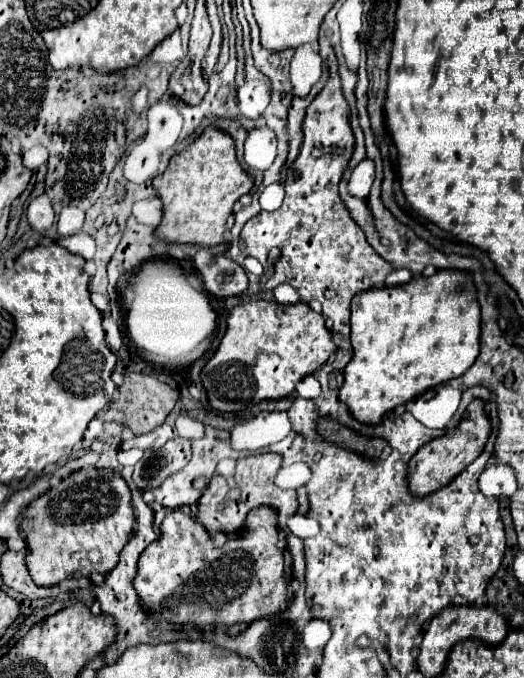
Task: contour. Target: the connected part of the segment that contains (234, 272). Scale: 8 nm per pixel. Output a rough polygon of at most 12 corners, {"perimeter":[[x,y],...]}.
{"perimeter":[[197,251],[195,267],[217,297],[241,295],[249,281],[227,253]]}

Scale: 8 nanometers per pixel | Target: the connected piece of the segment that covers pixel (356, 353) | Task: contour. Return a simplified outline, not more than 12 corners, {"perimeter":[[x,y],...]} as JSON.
{"perimeter":[[469,271],[351,301],[339,399],[355,419],[463,375],[479,355]]}

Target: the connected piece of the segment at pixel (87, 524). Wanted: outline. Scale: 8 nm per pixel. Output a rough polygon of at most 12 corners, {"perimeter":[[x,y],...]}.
{"perimeter":[[75,471],[25,511],[37,585],[107,573],[133,533],[131,491]]}

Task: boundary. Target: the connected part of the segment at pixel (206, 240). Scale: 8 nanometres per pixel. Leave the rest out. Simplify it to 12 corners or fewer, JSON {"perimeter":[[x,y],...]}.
{"perimeter":[[207,127],[153,179],[155,237],[225,241],[253,187],[227,133]]}

